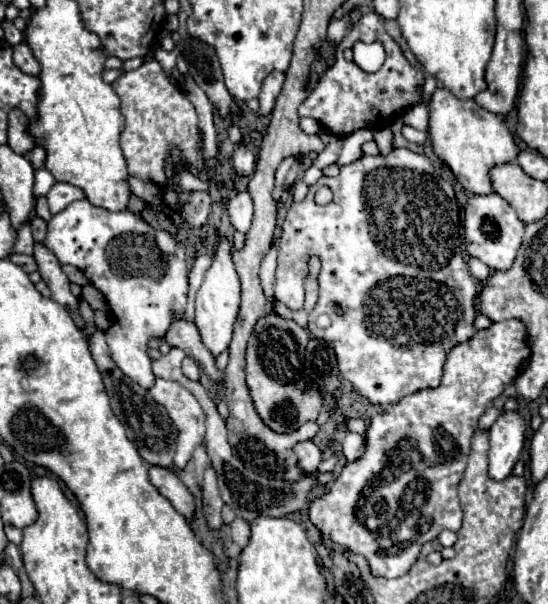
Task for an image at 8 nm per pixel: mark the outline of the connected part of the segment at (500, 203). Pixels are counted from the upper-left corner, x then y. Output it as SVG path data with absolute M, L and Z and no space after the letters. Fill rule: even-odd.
M472 194L468 204L464 206L464 238L466 238L466 252L474 258L480 258L494 270L508 270L516 258L516 252L522 244L524 222L518 220L512 206L500 198L498 194Z

